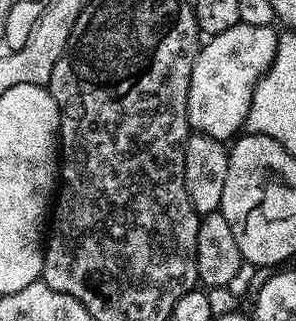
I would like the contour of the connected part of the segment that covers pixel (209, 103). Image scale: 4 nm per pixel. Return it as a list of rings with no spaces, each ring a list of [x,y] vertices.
[[[237,22],[228,32],[213,35],[207,41],[210,43],[199,49],[192,68],[186,109],[190,125],[197,133],[230,140],[245,127],[254,88],[270,69],[278,51],[280,34],[276,31],[274,26]]]

